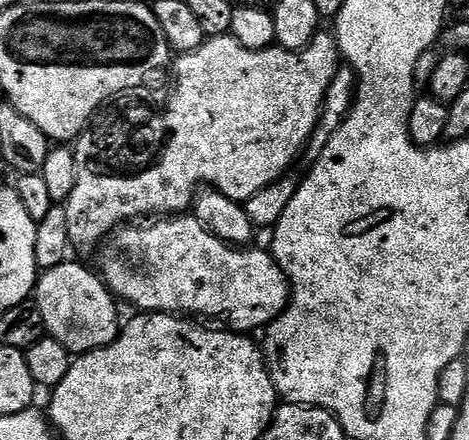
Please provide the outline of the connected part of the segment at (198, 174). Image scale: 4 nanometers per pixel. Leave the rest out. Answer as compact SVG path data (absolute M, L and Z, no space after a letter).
M318 32L312 42L300 53L295 50L283 50L276 44L270 46L268 50L243 48L243 44L239 44L239 40L235 40L232 33L221 34L218 38L206 37L205 43L199 48L195 48L195 52L187 52L176 59L175 81L172 83L167 109L163 114L163 122L167 127L167 137L161 147L159 164L149 170L149 174L141 174L141 177L138 178L98 177L97 174L93 174L87 168L81 170L79 180L75 180L75 192L71 192L71 196L63 204L67 212L67 232L71 232L74 247L81 249L82 246L85 250L91 249L92 246L94 248L100 247L105 239L114 233L118 227L140 219L137 218L140 214L153 214L149 216L180 215L192 207L193 200L199 193L199 188L204 186L223 192L223 196L243 204L251 196L255 196L255 192L267 188L273 182L278 182L280 178L290 173L289 169L292 168L293 161L300 154L303 154L303 151L308 147L309 139L313 137L313 133L317 130L317 122L321 118L321 107L324 106L325 97L331 88L331 80L335 80L342 62L341 52L337 48L337 39L332 33Z

